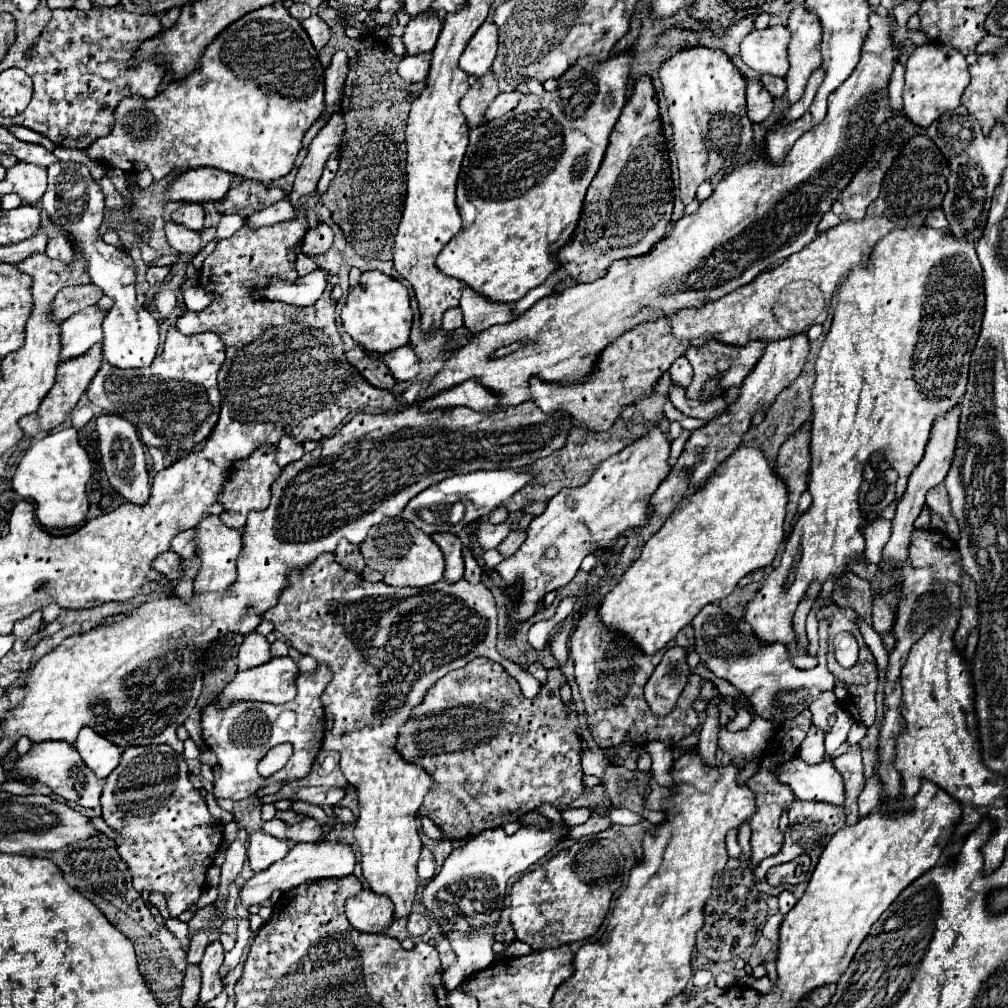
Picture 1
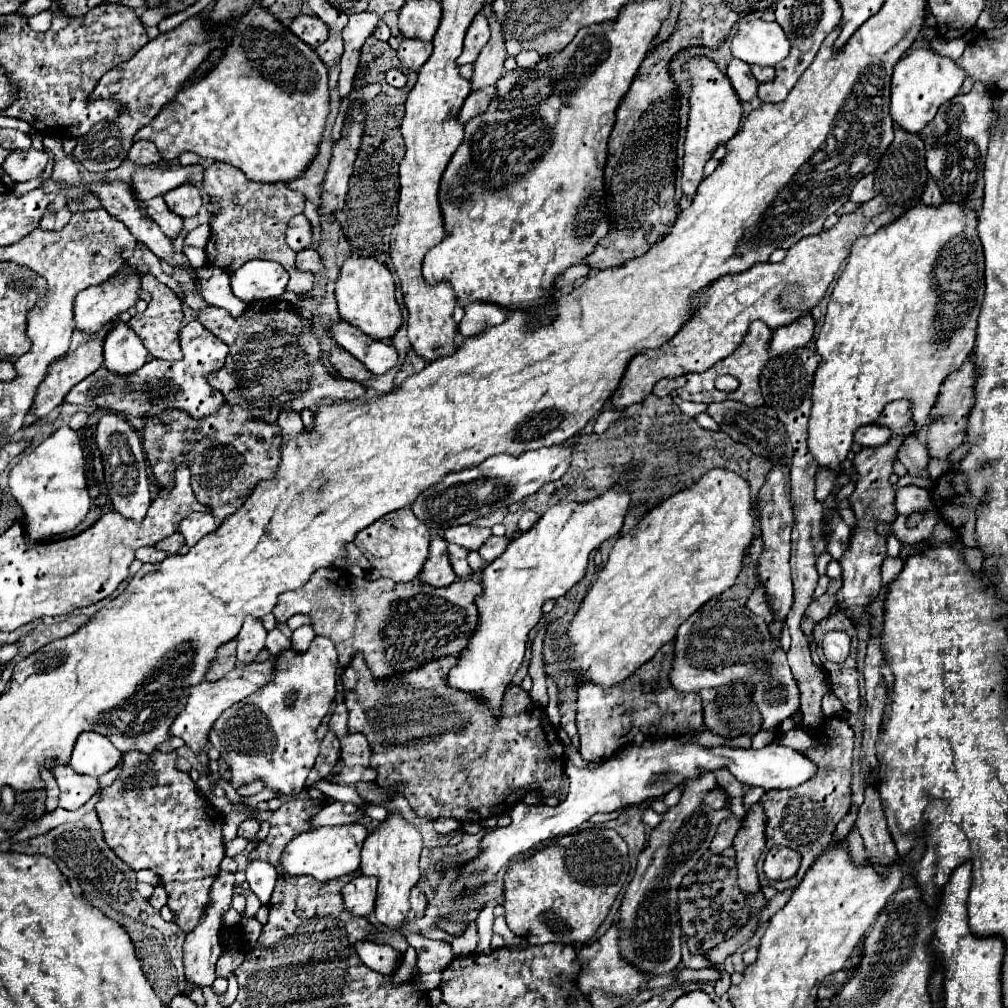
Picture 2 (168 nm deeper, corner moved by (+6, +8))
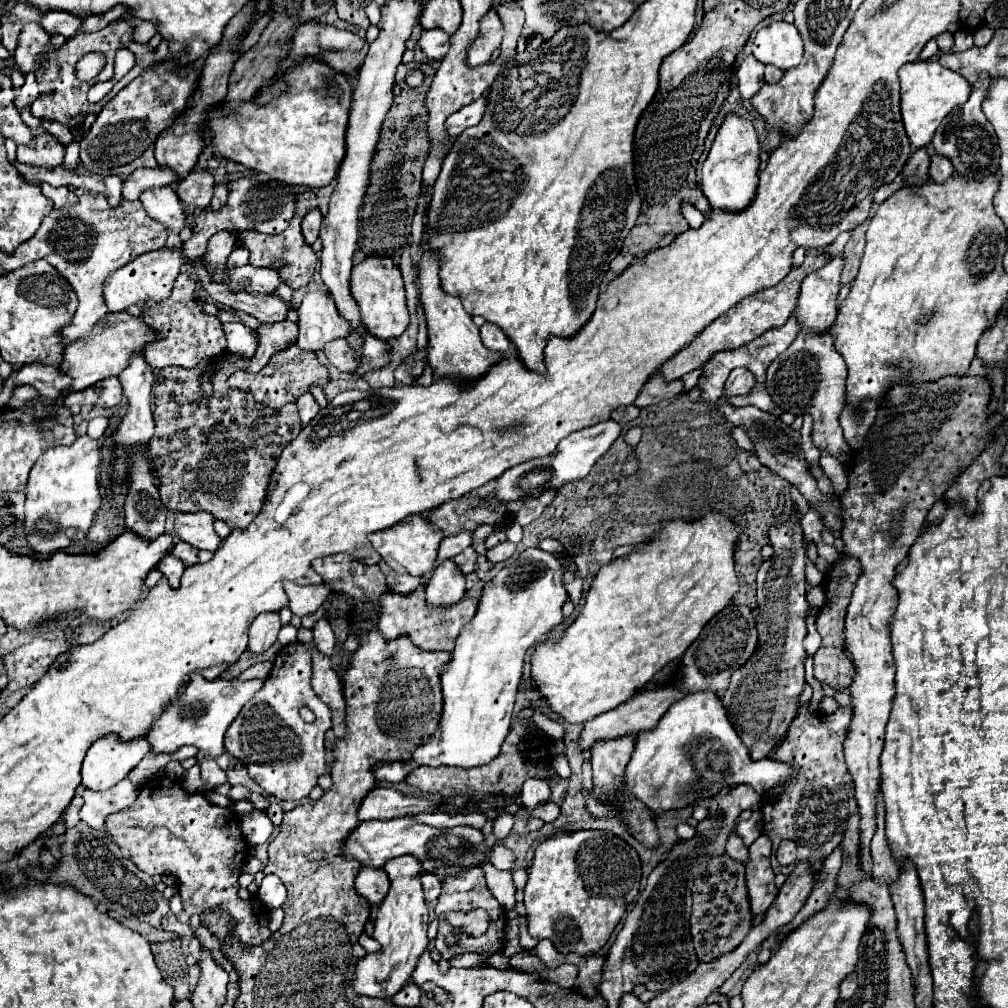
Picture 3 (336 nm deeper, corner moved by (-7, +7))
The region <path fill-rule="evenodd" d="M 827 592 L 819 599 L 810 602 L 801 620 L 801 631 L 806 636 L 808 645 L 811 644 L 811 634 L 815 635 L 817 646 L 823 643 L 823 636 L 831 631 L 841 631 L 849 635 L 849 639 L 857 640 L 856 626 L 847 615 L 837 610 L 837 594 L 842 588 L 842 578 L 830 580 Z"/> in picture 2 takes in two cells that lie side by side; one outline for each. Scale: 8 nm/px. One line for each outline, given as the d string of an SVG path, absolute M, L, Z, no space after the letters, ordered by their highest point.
M842 578L830 580L827 592L825 592L819 599L814 599L810 602L805 615L801 620L801 631L806 636L808 645L811 644L811 634L815 629L816 624L821 620L826 619L831 613L837 610L837 594L838 590L842 588Z
M838 610L831 613L826 619L818 622L815 629L813 629L817 646L821 646L821 643L823 643L823 636L831 631L841 631L844 632L844 634L848 634L849 639L853 640L853 644L855 644L855 640L857 640L858 637L856 626L851 623L851 619Z

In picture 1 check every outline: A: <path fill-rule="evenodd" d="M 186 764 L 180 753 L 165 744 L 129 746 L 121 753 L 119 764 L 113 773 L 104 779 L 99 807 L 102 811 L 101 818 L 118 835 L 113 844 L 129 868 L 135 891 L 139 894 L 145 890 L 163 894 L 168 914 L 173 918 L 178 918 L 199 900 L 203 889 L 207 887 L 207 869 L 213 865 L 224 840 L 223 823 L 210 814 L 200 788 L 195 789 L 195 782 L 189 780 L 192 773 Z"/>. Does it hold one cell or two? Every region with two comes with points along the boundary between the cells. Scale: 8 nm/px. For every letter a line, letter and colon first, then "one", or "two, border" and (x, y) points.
A: one

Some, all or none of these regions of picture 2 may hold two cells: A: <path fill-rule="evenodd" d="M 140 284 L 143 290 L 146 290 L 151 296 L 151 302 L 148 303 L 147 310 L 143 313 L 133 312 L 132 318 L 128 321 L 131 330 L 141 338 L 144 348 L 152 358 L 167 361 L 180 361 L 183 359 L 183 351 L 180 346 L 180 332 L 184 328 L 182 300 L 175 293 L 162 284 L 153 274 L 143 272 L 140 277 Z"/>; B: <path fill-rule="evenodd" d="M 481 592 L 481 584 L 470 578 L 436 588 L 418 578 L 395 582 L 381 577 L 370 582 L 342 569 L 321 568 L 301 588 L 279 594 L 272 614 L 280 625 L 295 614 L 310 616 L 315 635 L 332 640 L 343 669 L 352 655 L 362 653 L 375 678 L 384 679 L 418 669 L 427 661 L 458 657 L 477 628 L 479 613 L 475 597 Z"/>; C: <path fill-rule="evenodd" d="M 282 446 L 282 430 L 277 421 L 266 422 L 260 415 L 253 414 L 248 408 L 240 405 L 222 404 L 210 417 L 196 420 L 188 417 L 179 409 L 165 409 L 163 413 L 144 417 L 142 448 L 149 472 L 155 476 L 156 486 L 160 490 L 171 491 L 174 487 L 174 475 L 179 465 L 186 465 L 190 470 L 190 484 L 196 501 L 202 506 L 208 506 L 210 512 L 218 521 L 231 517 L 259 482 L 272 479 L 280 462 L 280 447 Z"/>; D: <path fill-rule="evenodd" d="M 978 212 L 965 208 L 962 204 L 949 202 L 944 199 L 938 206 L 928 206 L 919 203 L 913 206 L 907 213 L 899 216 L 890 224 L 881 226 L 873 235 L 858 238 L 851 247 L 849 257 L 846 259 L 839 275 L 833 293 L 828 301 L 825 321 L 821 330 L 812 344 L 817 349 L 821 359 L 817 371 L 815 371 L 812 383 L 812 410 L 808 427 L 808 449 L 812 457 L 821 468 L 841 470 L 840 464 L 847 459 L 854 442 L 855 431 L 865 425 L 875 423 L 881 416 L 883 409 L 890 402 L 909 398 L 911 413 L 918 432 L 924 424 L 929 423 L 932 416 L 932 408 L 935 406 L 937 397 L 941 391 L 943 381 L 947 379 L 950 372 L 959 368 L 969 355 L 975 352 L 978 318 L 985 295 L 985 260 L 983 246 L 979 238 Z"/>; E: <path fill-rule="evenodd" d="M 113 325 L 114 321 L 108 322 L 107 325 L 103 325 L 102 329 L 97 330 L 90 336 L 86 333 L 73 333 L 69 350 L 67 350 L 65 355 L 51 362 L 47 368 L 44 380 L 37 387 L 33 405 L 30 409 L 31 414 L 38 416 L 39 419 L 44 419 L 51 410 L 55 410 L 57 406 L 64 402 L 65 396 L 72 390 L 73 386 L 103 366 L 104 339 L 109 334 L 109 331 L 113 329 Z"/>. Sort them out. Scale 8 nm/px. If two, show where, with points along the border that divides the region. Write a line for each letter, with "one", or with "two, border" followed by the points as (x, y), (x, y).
A: one
B: one
C: one
D: one
E: one

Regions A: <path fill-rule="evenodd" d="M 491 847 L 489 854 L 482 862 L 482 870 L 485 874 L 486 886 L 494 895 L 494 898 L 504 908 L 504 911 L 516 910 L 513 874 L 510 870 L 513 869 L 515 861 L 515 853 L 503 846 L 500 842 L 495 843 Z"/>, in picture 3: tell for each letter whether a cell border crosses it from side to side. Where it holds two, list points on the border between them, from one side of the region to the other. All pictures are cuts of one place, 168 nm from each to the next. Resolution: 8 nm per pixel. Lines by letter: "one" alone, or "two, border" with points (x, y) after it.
A: two, border (490, 854), (489, 860), (497, 869), (502, 871), (509, 870)

